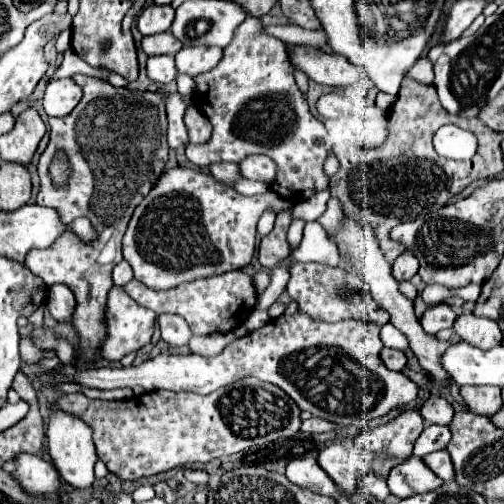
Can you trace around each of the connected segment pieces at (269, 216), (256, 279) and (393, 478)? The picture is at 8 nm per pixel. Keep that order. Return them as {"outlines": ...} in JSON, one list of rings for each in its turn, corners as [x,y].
{"outlines":[[[[267,211],[267,213],[259,219],[259,225],[257,225],[259,237],[265,237],[265,235],[273,229],[273,221],[275,221],[275,213],[273,213],[273,211]]],[[[261,269],[259,273],[255,273],[255,275],[253,275],[253,283],[255,283],[257,293],[263,293],[263,291],[267,289],[269,281],[271,281],[271,275],[269,275],[269,271],[267,271],[267,269]]],[[[413,455],[405,463],[397,465],[393,473],[389,473],[387,485],[395,497],[407,499],[419,493],[429,493],[441,487],[443,481],[419,457]]]]}

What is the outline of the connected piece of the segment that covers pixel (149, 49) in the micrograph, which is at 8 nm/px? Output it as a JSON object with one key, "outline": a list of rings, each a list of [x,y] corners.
{"outline":[[[169,31],[143,37],[141,47],[147,55],[175,55],[183,45]]]}

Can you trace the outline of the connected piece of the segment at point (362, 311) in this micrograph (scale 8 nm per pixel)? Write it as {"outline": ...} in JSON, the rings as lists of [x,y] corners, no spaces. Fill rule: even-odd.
{"outline":[[[295,263],[291,267],[291,279],[287,283],[287,291],[291,299],[299,301],[301,311],[319,321],[335,323],[343,319],[363,319],[377,325],[389,323],[389,313],[385,313],[385,309],[381,309],[373,301],[365,281],[361,281],[361,277],[353,273],[345,273],[339,267],[329,269],[319,263]]]}

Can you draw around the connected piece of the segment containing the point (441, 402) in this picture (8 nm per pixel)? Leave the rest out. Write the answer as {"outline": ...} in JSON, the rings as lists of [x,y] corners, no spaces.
{"outline":[[[429,397],[421,407],[423,419],[433,425],[449,425],[453,419],[453,413],[455,411],[445,397]]]}

